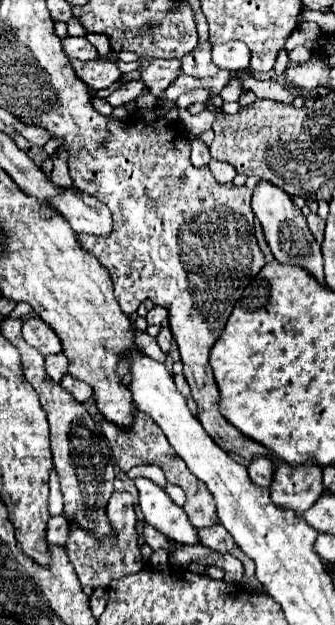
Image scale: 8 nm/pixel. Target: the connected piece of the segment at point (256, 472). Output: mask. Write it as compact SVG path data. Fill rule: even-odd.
M259 458L257 462L251 462L247 470L249 470L249 478L257 486L261 486L261 488L269 488L271 486L271 482L273 482L273 470L275 470L275 466L273 466L271 460Z

